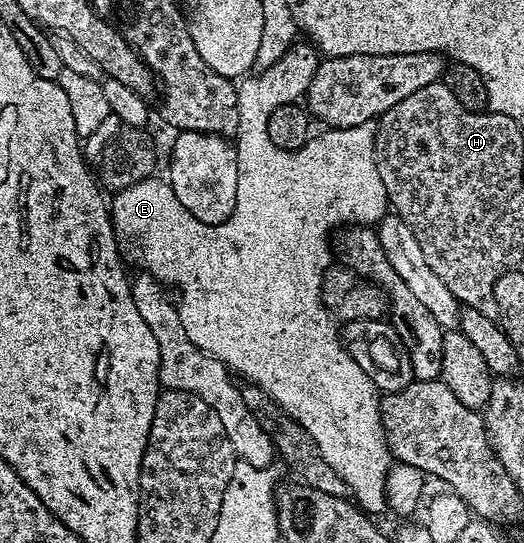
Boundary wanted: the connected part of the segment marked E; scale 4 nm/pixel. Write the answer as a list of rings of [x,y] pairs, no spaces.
[[[298,40],[293,43],[291,49],[283,52],[283,56],[279,56],[279,60],[275,60],[275,64],[271,64],[271,68],[240,79],[237,86],[239,128],[235,135],[235,149],[238,162],[237,198],[235,208],[233,208],[231,216],[225,222],[219,225],[209,225],[201,222],[180,203],[168,181],[153,178],[154,176],[136,179],[126,189],[118,191],[110,201],[110,214],[113,220],[113,228],[117,231],[118,237],[133,240],[139,248],[141,260],[144,264],[142,267],[162,285],[178,286],[181,289],[181,298],[179,297],[177,302],[178,310],[183,323],[183,332],[187,332],[191,344],[195,344],[200,350],[211,355],[211,357],[219,359],[223,365],[229,367],[234,375],[240,376],[242,374],[248,383],[258,386],[286,414],[291,415],[305,429],[307,436],[311,436],[311,440],[315,440],[319,452],[323,452],[323,460],[327,460],[327,464],[331,464],[331,468],[335,468],[335,472],[339,472],[339,476],[343,476],[343,480],[349,486],[349,493],[355,499],[356,505],[360,506],[366,514],[378,516],[377,514],[386,513],[387,510],[385,485],[387,484],[387,476],[389,475],[391,465],[389,445],[385,439],[385,429],[381,423],[381,398],[379,397],[376,384],[369,379],[367,372],[363,372],[363,368],[359,368],[359,364],[355,364],[355,360],[351,360],[348,350],[343,345],[343,338],[339,333],[338,323],[328,307],[325,306],[322,298],[325,274],[331,265],[331,259],[329,259],[329,254],[331,258],[331,235],[342,224],[373,224],[383,214],[380,204],[377,203],[377,194],[379,198],[379,192],[384,191],[385,185],[379,176],[379,168],[375,164],[375,156],[373,155],[377,132],[373,122],[364,122],[346,130],[329,128],[324,131],[326,134],[322,138],[310,137],[306,145],[299,150],[280,150],[279,147],[276,147],[271,142],[268,132],[268,118],[271,114],[281,105],[296,103],[300,99],[300,94],[302,97],[303,92],[308,91],[311,84],[311,76],[318,61],[318,51],[308,41]]]

